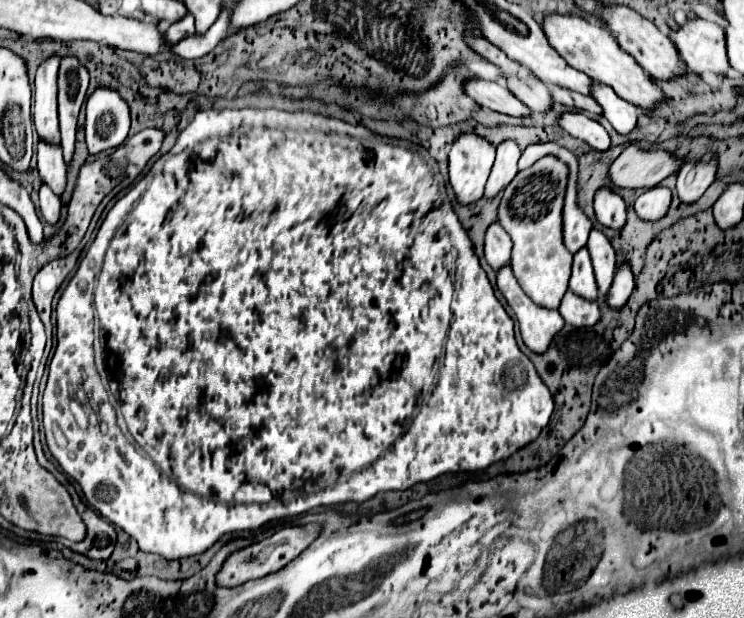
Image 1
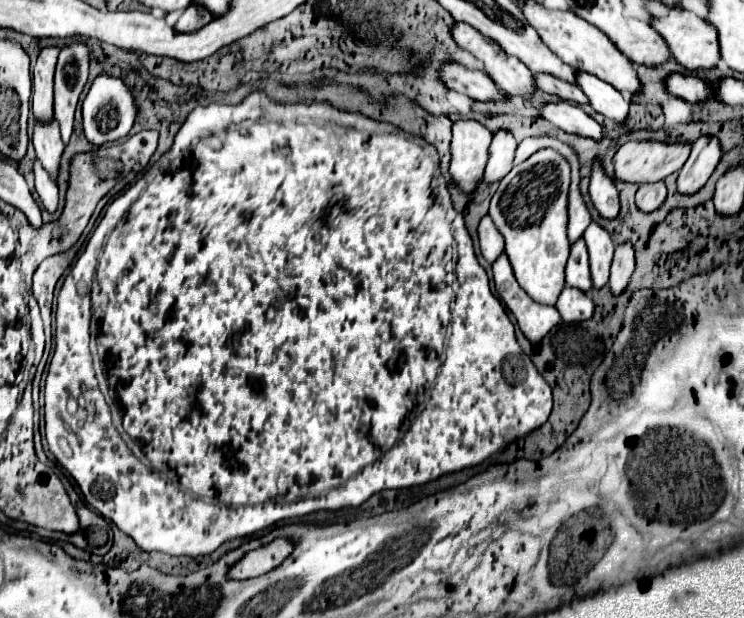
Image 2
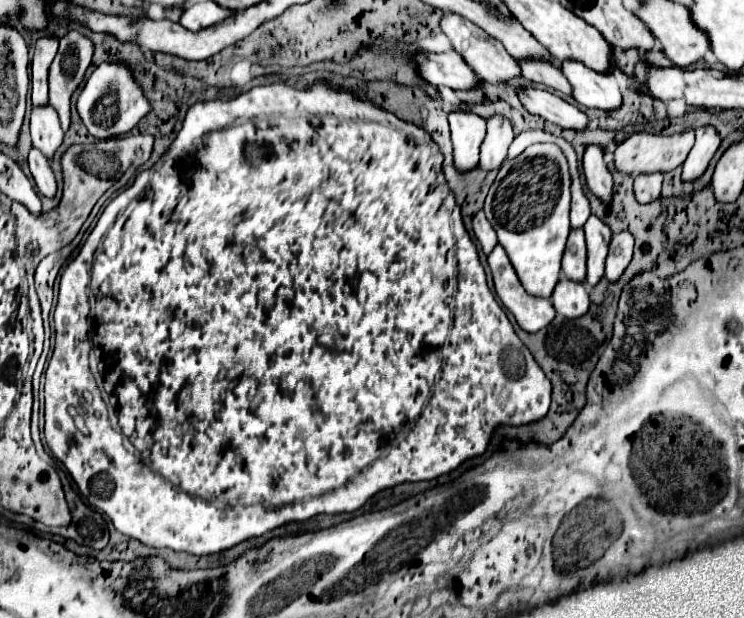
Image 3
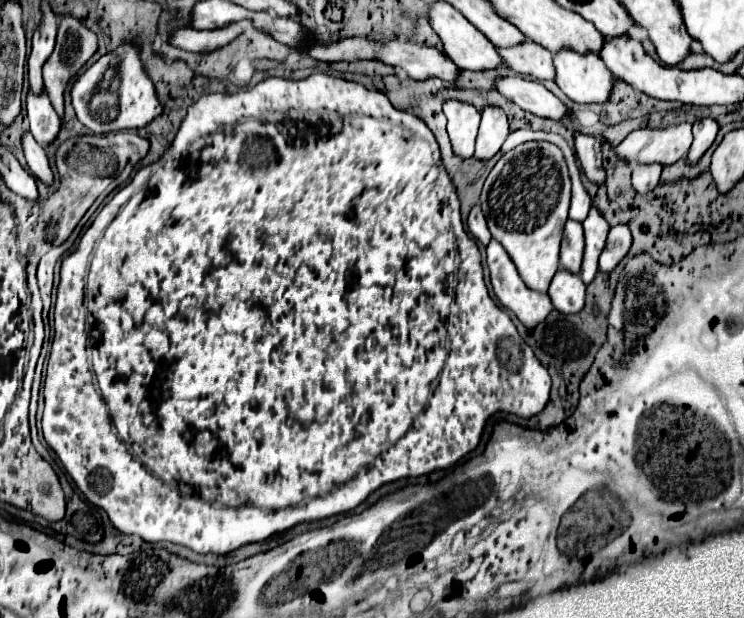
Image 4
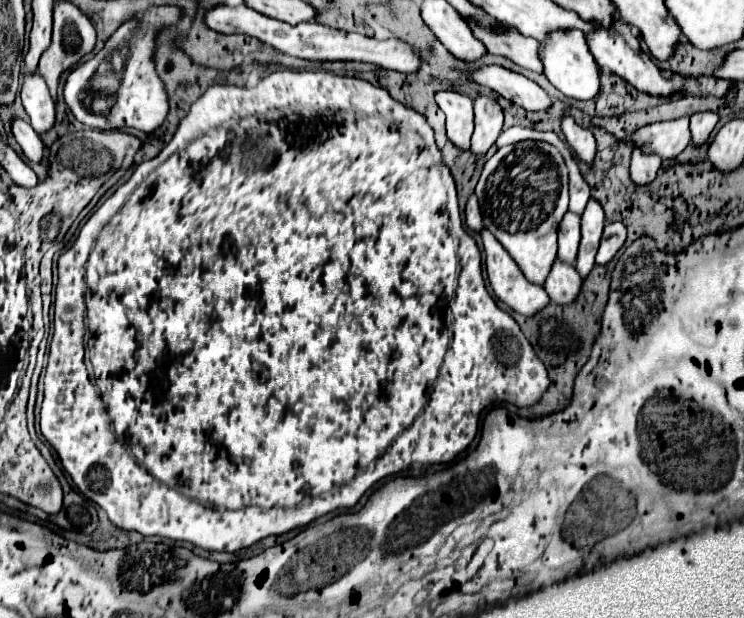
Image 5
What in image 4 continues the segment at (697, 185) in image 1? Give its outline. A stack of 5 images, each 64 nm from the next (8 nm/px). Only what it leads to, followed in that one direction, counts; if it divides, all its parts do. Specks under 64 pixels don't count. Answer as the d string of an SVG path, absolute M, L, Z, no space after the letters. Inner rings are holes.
M702 118L702 120L696 120L692 124L694 142L692 142L690 152L688 152L688 162L690 164L696 164L698 158L712 146L712 142L716 138L716 132L718 132L718 124L716 124L714 118Z

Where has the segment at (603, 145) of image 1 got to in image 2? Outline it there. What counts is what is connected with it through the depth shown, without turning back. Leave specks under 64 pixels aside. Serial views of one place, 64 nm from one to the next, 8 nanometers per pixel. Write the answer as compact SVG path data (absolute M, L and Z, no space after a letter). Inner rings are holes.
M560 100L560 102L540 104L538 108L540 108L540 114L544 118L548 118L548 122L552 122L556 128L560 128L564 132L578 134L578 136L590 136L596 140L600 140L604 136L602 126L576 104Z

